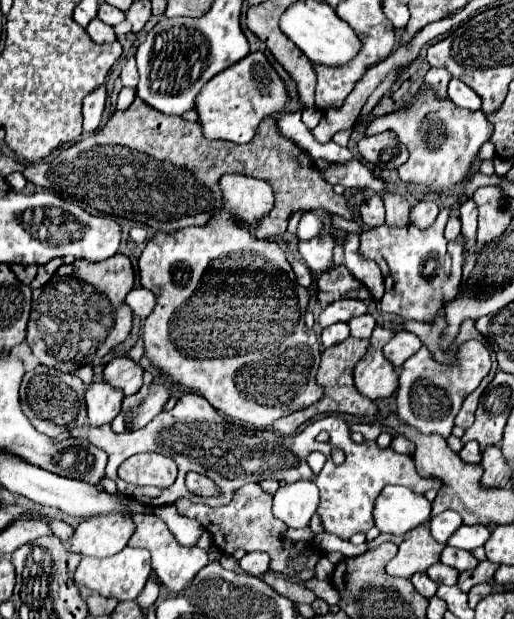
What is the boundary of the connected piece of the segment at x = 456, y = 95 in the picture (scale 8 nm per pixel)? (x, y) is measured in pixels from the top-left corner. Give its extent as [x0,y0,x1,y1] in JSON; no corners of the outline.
[447,78,481,110]

